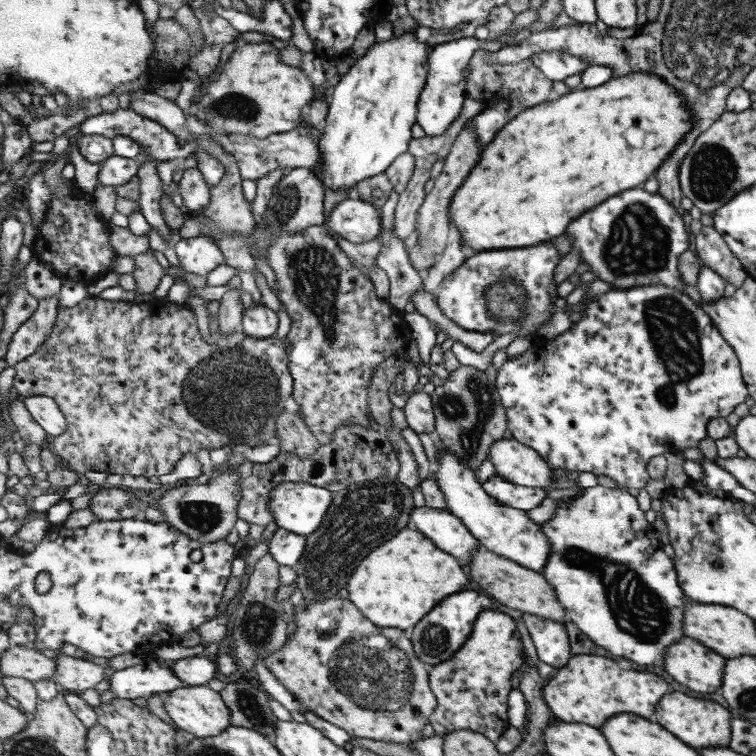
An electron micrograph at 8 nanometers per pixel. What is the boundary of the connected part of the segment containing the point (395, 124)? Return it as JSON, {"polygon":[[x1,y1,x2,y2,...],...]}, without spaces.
{"polygon":[[405,33,386,41,375,41,366,55,360,57,349,70,341,76,330,98,329,112,324,130,319,138,321,167,314,173,325,180,330,178,332,185,327,188,350,190,352,196,359,181,369,177,386,174,387,168,405,152,410,151,411,128,418,124,417,114,421,94,428,84,430,67,430,42,419,42,415,33]]}

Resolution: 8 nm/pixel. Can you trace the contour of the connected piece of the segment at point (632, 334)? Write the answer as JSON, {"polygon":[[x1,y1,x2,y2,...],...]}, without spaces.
{"polygon":[[637,286,637,287,629,287,624,289,609,289,607,292,600,294,598,296,597,301,593,301,592,303,586,303,585,309,582,312,583,316,576,323,569,325,569,328,557,335,555,339,547,339,543,343,536,345,534,348,530,350,526,350,524,353,517,355,516,357,512,357,510,359,506,359,506,361,501,365,498,370,496,376,496,385,497,390,499,391,502,405,506,408,507,416,508,416,508,430,512,433,513,438,517,439,519,442,534,448,545,460,554,468,561,468,569,470,575,470,578,473,580,472,592,472,595,475,603,474,603,476,609,476,611,480,614,480,617,483,617,486,627,487,627,488,643,488,647,480,649,480,649,476,645,471,645,464,650,458,653,456,661,455,671,455,678,454,679,449,686,448,696,448,696,444,703,440,706,436,706,424,710,418,725,418,728,414,733,412,733,408,737,406,737,404,741,404,744,402,745,398,747,398,748,392,744,383,744,380,741,378,740,368,738,364,737,357,734,355,733,349,721,338,719,331,712,325,711,319,703,309,698,306,695,300,691,299,689,295,685,292,679,292,676,288,671,288,667,286]]}

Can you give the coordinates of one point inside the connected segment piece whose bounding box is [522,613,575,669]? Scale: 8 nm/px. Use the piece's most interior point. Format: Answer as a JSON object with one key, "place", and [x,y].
{"place":[551,640]}

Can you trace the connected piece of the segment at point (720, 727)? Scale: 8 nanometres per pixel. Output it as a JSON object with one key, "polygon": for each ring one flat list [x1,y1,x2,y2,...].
{"polygon":[[671,692,657,704,657,724,694,749,727,747,730,741,730,712,713,701,696,699,681,692]]}

